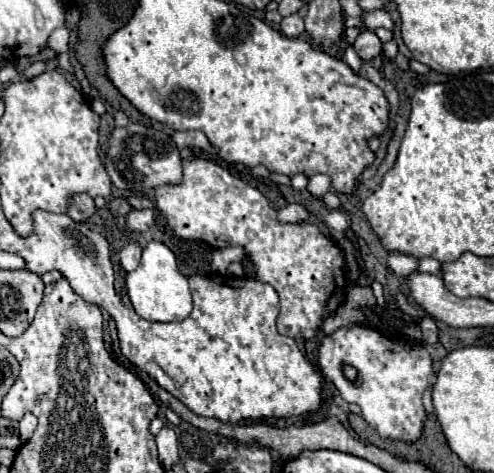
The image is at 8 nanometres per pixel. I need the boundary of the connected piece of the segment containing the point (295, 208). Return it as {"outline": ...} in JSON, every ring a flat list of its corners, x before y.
{"outline":[[288,204,278,212,280,222,302,222,302,220,308,220,308,216,310,212,300,204]]}

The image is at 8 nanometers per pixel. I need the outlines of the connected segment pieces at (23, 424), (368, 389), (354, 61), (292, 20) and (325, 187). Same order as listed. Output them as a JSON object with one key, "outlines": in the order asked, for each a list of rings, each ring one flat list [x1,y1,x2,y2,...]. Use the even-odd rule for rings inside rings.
{"outlines":[[[32,412,24,414,24,418,20,420,20,440,26,442,30,438,30,434,34,432,34,428,36,428,36,416]],[[368,326,342,328,322,340,318,364,322,374,334,382,340,396,362,408,364,420,378,430,380,436,402,442,416,442,420,438,426,420,422,396,436,382,432,356,422,342,412,347,402,335,391,338],[346,364,358,370,356,382,346,380,342,372]],[[348,46,344,51,344,62,358,74,358,70,362,68,362,60,358,58,358,54,354,52,354,49,352,46]],[[292,14,282,18,280,28,282,28,282,34,286,34,288,38,298,38,304,34,304,20,298,14]],[[314,174,314,176,310,178,310,182,308,182,308,192,310,192,312,196,322,198,328,190,330,190,330,178,328,178,328,174]]]}

